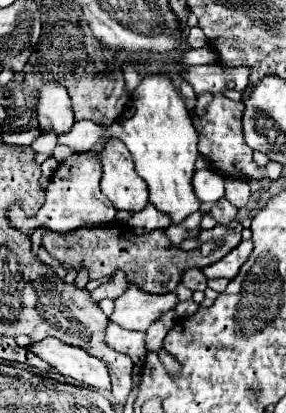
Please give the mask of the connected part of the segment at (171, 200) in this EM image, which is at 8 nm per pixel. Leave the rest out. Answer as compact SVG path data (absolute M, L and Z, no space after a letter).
M164 72L144 76L144 82L140 82L140 86L134 90L132 98L136 106L136 114L132 118L118 120L109 127L101 127L91 120L81 120L69 132L60 136L57 143L81 152L91 149L105 136L120 138L134 158L136 172L150 188L150 202L160 212L170 214L172 222L178 224L200 208L200 200L192 190L194 162L198 156L198 132L194 128L190 110L184 106L170 76Z

